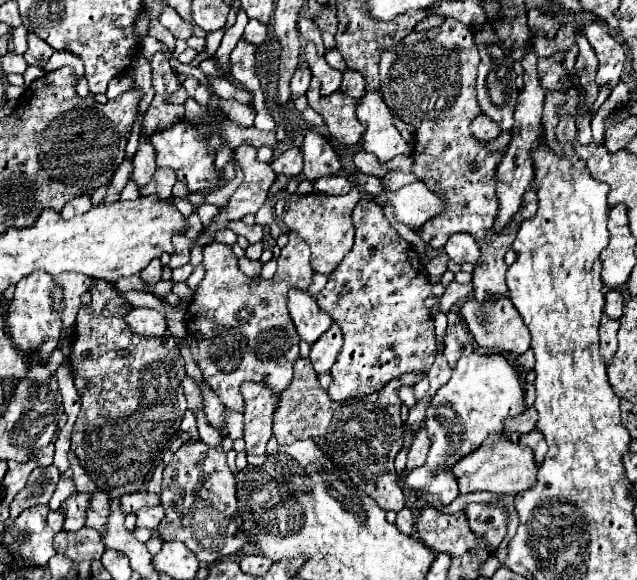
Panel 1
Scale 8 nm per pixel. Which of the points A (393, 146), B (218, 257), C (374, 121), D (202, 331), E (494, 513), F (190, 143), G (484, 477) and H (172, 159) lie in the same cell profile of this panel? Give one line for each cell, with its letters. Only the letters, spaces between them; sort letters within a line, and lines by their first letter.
A C
B D
E
F H
G

